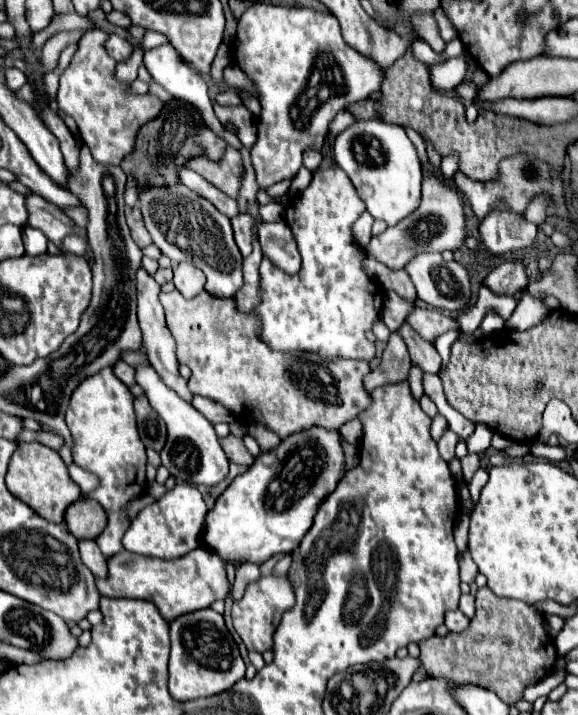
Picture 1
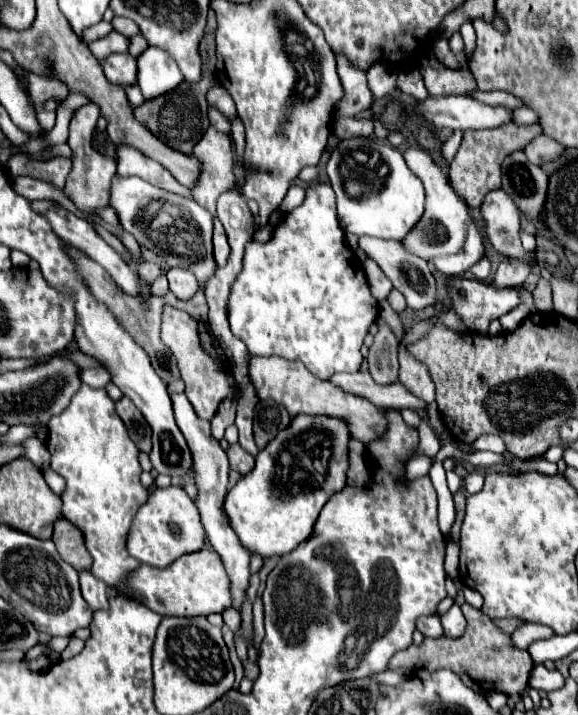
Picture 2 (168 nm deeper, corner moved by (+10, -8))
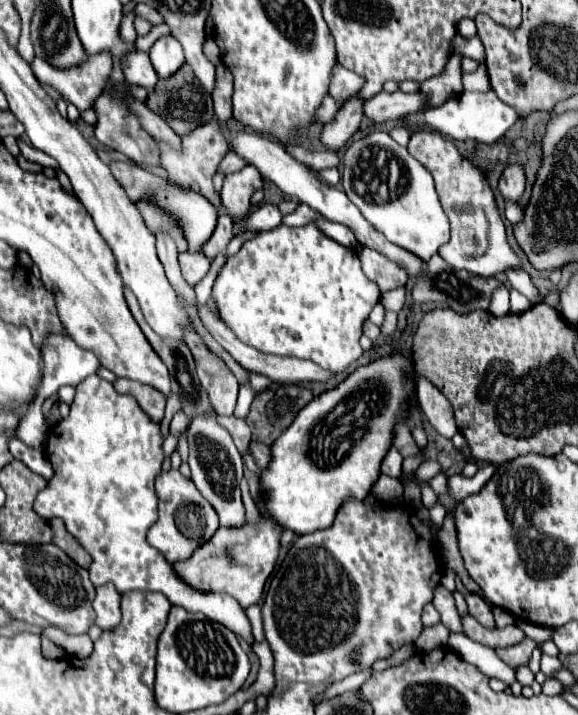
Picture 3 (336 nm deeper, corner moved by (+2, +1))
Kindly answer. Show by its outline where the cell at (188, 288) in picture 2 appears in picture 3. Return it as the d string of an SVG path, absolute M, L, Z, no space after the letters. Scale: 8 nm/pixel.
M180 253L180 269L182 277L188 285L196 285L208 271L210 271L210 259L206 259L204 253Z

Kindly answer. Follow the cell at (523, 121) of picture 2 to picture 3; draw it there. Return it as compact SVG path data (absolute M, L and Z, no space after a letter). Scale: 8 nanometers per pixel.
M493 90L487 92L465 91L458 97L448 99L446 103L442 103L440 107L428 109L424 113L408 113L400 117L400 123L406 127L414 127L414 125L430 125L432 129L440 131L442 135L450 137L450 139L476 139L482 143L494 143L500 137L504 137L504 133L520 119L518 111L510 105L502 102Z

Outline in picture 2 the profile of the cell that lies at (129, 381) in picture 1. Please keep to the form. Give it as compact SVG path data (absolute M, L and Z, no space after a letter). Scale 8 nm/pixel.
M80 368L80 380L82 384L88 384L92 388L104 388L110 382L110 374L106 368Z

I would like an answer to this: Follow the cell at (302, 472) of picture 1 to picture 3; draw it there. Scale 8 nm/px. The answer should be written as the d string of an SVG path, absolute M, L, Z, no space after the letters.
M394 353L356 369L336 389L312 399L296 415L294 423L272 443L270 463L260 475L262 499L256 499L256 507L262 513L266 511L266 517L274 519L282 531L290 529L296 535L306 535L330 527L346 497L354 495L356 499L366 499L372 483L378 479L380 461L390 447L390 427L394 427L394 419L404 419L406 415L408 399L414 389L414 379L408 375L410 371L412 361Z

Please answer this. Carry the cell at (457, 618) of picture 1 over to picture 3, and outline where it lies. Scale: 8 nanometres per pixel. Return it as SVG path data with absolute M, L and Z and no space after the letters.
M428 603L428 605L424 607L424 611L422 611L422 623L424 623L424 627L432 627L432 625L436 625L438 621L440 621L440 613L434 609L432 603Z

